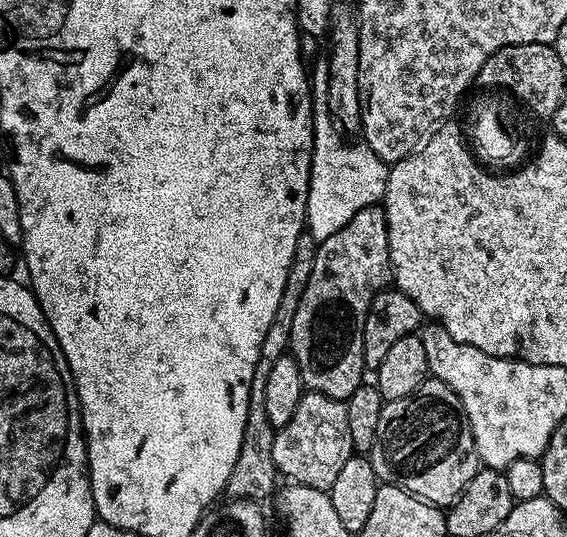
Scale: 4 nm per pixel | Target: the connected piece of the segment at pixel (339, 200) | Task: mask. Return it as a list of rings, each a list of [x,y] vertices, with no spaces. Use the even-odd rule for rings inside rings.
[[[320,58],[310,72],[312,85],[312,169],[306,202],[306,230],[319,242],[342,230],[358,210],[380,204],[386,194],[389,165],[363,142],[343,144],[341,133],[330,122],[328,109],[328,62]]]

